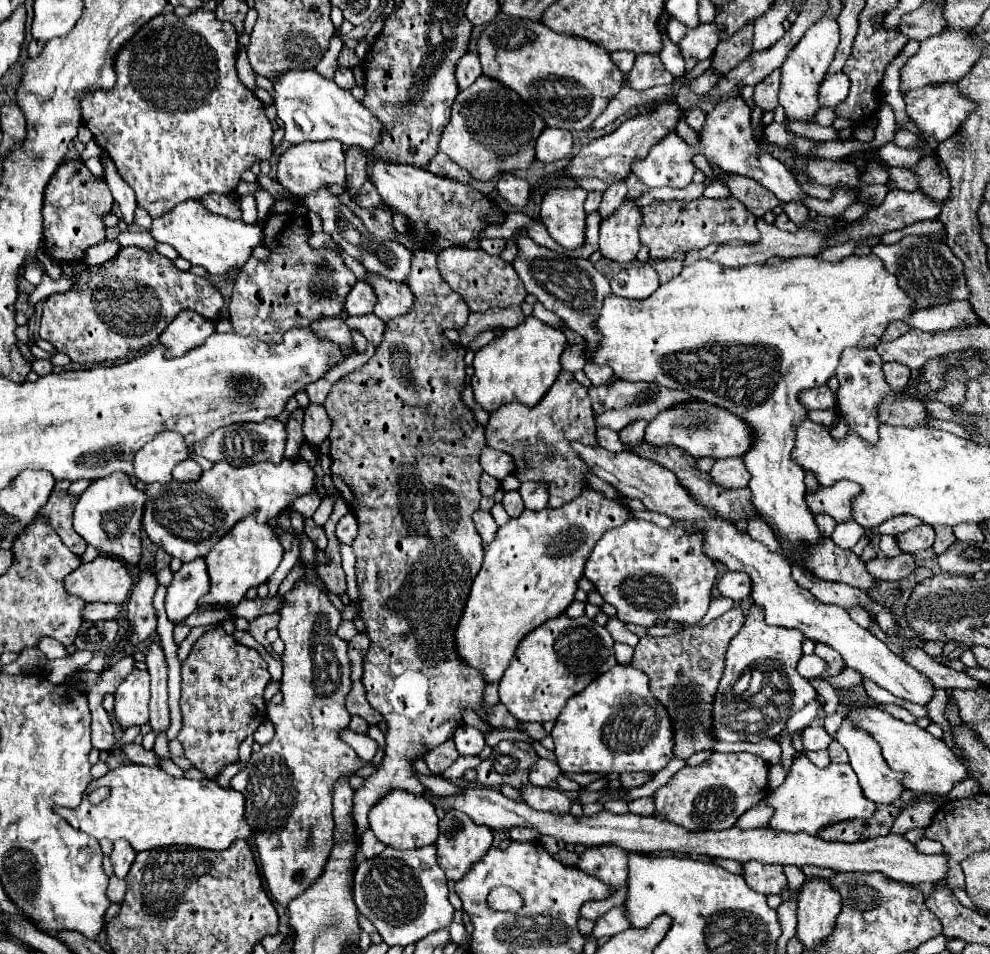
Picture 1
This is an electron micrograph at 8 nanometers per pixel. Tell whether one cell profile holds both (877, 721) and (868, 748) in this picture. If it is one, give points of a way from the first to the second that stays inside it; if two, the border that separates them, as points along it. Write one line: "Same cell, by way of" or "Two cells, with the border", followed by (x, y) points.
Two cells, with the border (849, 718), (861, 730), (872, 735), (879, 743), (888, 767), (891, 767), (892, 771), (899, 774)

